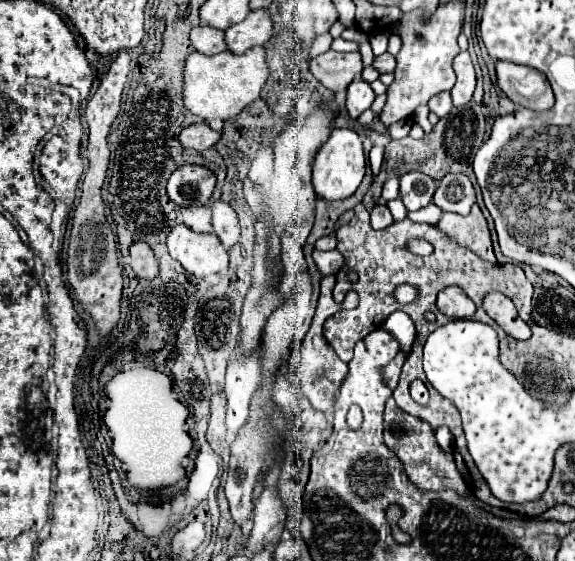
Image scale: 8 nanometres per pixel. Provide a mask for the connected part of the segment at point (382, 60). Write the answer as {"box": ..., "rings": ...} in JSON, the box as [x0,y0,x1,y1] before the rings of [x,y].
{"box":[372,52,396,74],"rings":[[[384,52],[384,54],[380,54],[380,56],[374,58],[372,66],[374,66],[380,74],[384,74],[384,72],[392,72],[394,66],[396,66],[396,62],[394,62],[394,56],[392,56],[392,54]]]}

